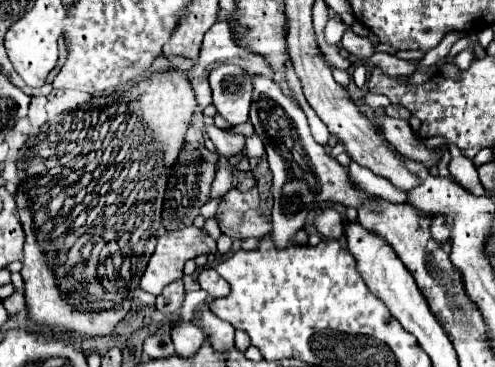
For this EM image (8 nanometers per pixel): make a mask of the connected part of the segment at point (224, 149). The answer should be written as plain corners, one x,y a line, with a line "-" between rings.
207,126
207,136
209,136
209,140
215,144
217,152
219,152
221,156
227,156
227,158
229,158
229,156
235,156
235,154
241,152
243,146
245,146
245,136
219,130
217,126

